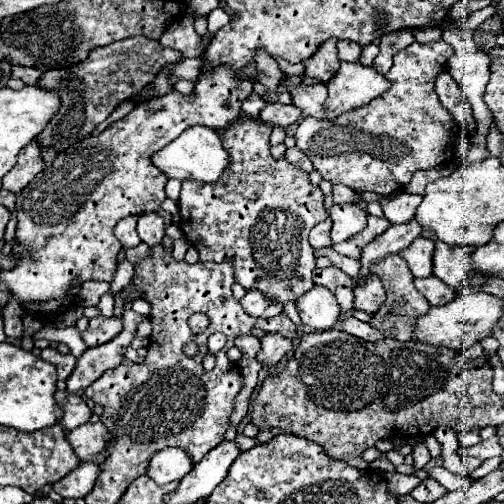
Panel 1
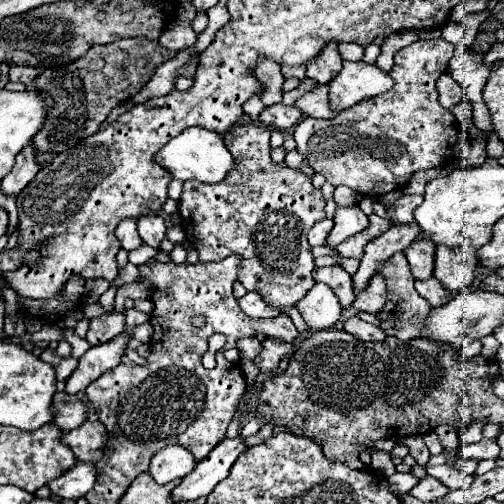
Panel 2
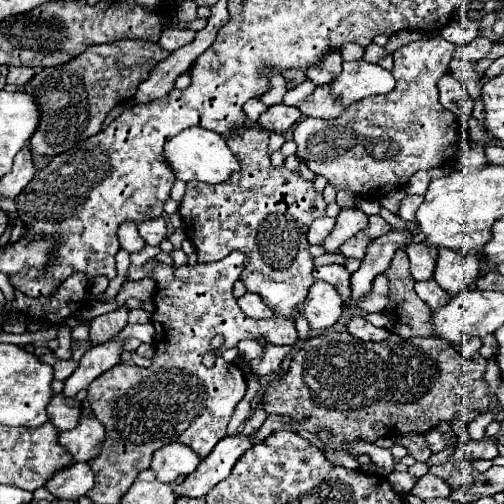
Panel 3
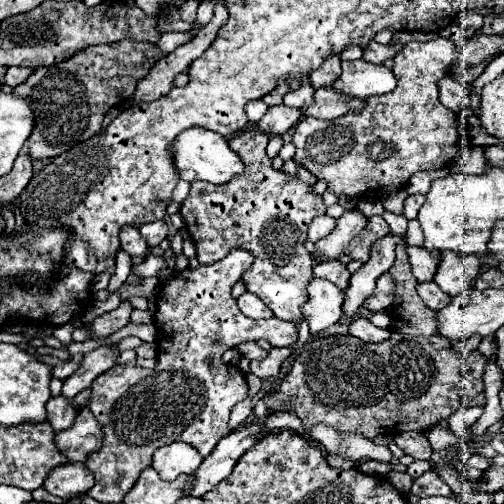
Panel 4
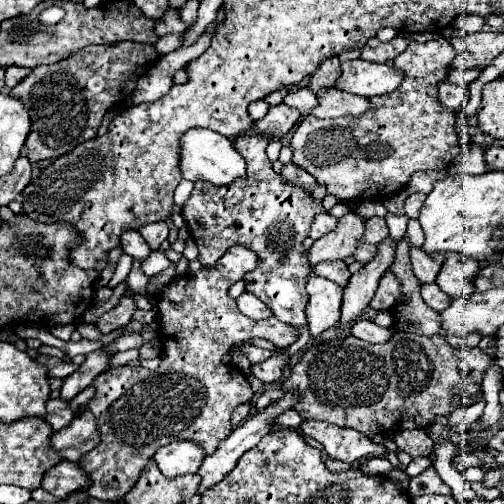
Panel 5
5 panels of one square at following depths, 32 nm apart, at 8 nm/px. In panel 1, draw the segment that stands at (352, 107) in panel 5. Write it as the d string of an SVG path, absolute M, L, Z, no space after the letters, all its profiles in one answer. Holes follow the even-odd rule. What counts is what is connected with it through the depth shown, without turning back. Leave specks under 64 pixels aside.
M298 84L292 92L292 104L302 110L306 116L314 118L326 118L328 114L324 112L324 100L326 100L326 84L314 84L314 86L302 86Z

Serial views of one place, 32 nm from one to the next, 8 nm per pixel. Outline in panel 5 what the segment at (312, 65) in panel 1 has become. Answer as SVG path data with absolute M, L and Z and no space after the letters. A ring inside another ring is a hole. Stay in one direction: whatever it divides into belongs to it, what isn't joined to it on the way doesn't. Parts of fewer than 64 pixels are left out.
M330 56L328 60L320 62L320 68L310 76L310 84L308 88L318 94L324 88L332 88L336 86L336 80L340 78L340 62L336 56Z

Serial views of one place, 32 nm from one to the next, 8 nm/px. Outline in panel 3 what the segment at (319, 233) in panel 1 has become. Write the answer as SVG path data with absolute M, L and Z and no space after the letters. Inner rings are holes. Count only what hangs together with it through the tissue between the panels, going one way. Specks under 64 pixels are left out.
M322 216L322 218L316 218L310 228L308 228L308 242L310 244L320 244L334 228L334 220L328 218L328 216Z

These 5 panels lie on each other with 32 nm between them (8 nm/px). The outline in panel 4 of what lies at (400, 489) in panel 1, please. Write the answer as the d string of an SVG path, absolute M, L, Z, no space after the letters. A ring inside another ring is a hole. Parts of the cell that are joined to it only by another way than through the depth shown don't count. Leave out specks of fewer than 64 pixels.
M392 470L390 474L388 474L388 480L400 490L400 492L408 492L410 490L410 486L412 486L412 476L410 474L406 474L406 472L398 472L398 470Z

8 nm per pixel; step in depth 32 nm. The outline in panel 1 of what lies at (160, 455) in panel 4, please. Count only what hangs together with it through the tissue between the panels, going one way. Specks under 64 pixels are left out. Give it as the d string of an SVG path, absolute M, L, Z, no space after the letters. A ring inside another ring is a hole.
M164 448L150 460L148 476L162 486L172 480L182 480L192 466L192 458L182 448Z

